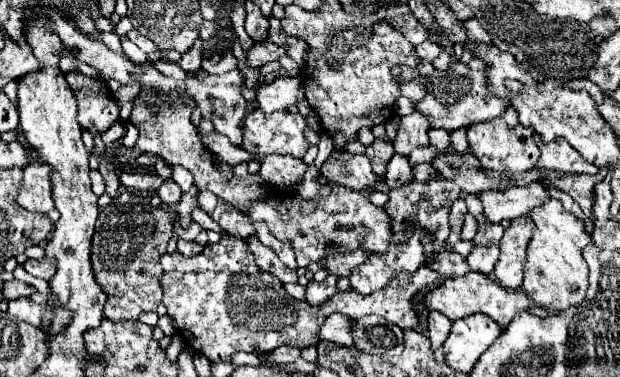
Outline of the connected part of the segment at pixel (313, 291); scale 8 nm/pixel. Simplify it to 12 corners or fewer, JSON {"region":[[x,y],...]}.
{"region":[[327,276],[323,282],[307,286],[307,302],[321,306],[339,292],[337,278]]}

